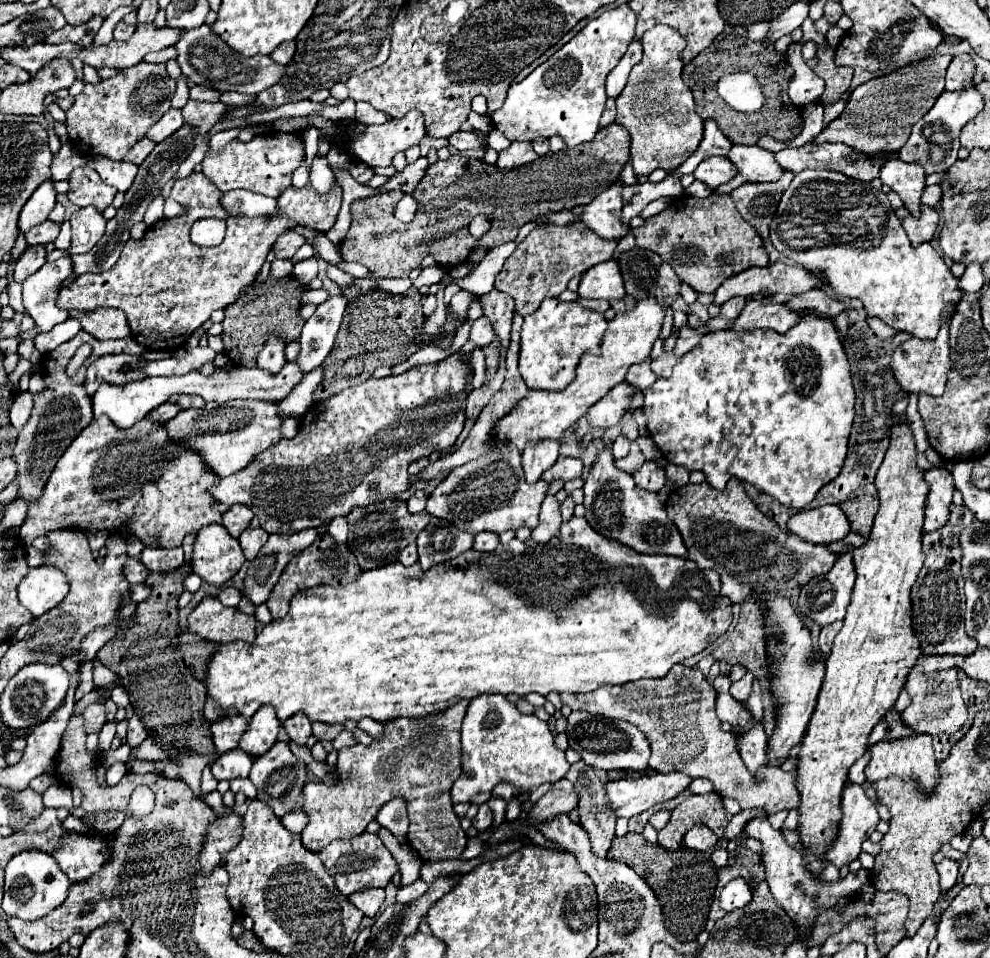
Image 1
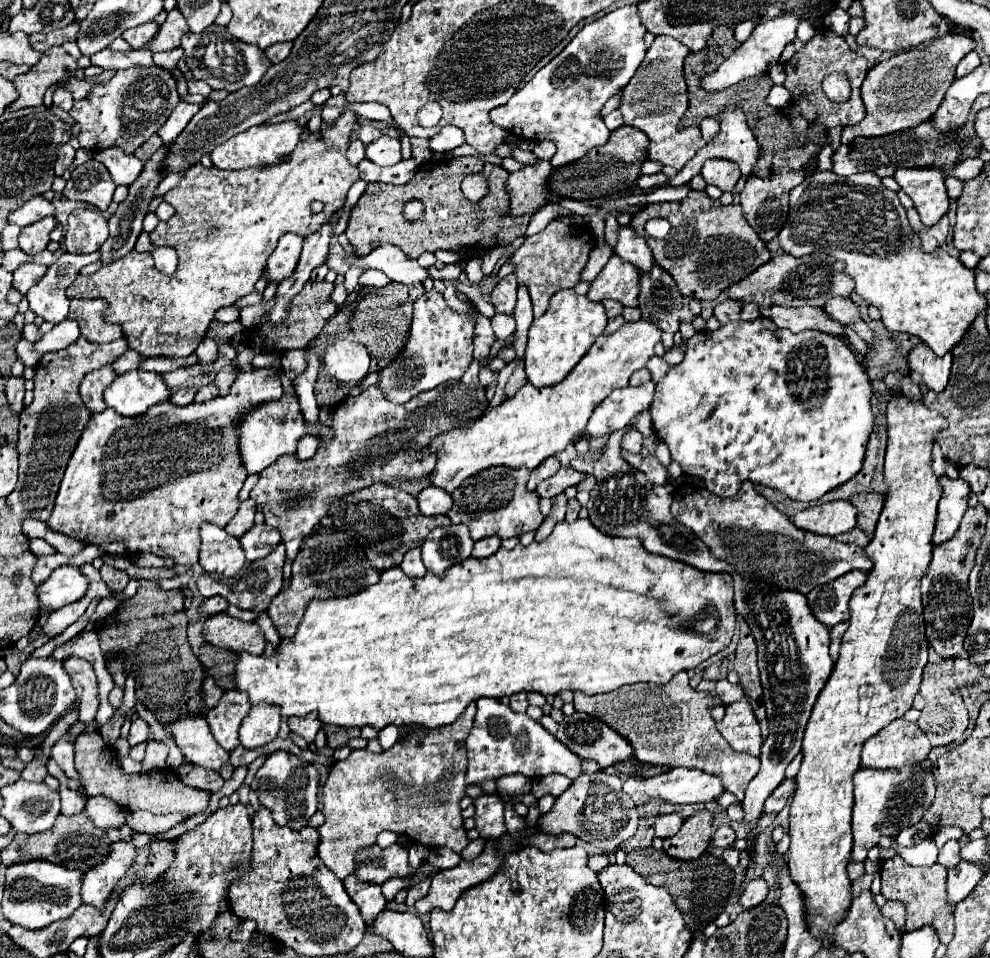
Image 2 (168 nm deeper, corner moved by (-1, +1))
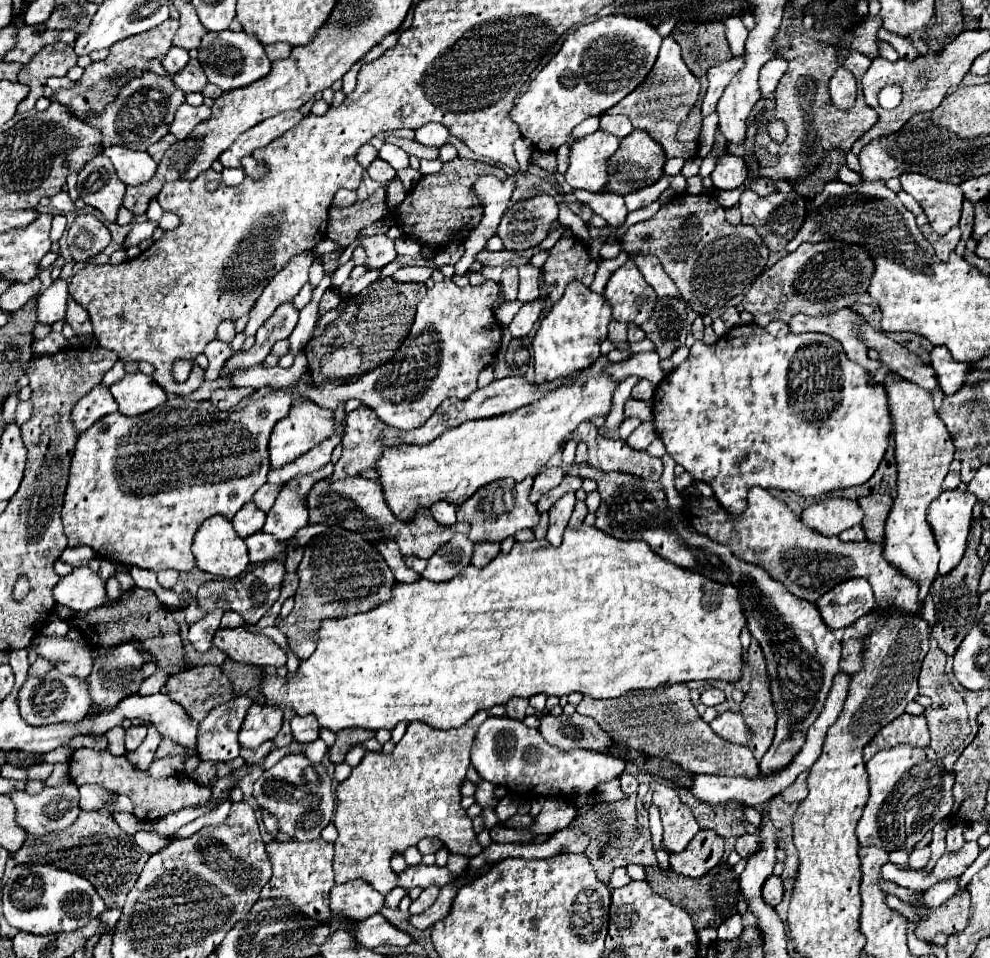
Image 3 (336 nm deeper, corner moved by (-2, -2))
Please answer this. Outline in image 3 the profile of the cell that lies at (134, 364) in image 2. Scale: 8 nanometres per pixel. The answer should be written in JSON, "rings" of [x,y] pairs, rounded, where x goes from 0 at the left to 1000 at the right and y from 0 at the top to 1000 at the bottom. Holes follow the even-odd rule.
{"rings":[[[118,377],[110,387],[108,387],[108,391],[104,394],[104,402],[106,404],[112,404],[114,400],[118,400],[120,396],[124,396],[124,391],[126,391],[126,385],[124,385],[124,377]]]}

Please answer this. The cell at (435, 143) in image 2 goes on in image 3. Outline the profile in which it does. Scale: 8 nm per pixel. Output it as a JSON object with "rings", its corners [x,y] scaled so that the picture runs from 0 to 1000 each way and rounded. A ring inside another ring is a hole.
{"rings":[[[431,128],[431,130],[425,130],[423,135],[419,135],[419,145],[425,149],[425,151],[433,151],[433,153],[445,153],[452,149],[454,145],[454,137],[452,133],[447,133],[445,128]]]}

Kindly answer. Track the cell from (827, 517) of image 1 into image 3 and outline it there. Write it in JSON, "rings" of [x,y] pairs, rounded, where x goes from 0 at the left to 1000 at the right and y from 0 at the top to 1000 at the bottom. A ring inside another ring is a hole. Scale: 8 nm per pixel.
{"rings":[[[831,521],[817,527],[809,535],[809,544],[831,558],[847,558],[849,554],[870,546],[872,531],[860,521]]]}

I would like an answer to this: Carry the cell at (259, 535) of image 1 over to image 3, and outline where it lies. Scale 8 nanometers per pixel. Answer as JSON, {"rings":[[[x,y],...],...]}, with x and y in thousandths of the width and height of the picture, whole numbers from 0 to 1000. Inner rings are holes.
{"rings":[[[260,554],[260,556],[252,558],[247,563],[247,567],[252,571],[252,584],[254,584],[254,588],[272,586],[278,579],[282,579],[286,575],[286,571],[290,569],[290,567],[280,567],[276,558],[266,556],[266,554]]]}

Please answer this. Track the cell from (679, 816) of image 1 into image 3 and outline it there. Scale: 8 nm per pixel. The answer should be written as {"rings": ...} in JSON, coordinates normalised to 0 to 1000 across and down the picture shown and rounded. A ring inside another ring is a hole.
{"rings":[[[706,867],[694,886],[686,892],[678,892],[678,907],[692,915],[710,915],[718,909],[730,895],[732,878],[722,867]]]}

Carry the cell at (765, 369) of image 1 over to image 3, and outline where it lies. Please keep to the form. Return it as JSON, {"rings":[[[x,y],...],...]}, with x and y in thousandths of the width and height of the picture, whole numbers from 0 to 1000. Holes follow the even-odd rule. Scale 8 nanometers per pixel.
{"rings":[[[791,335],[773,341],[746,339],[722,360],[702,356],[696,373],[664,402],[660,442],[682,483],[690,485],[702,502],[714,504],[738,538],[755,531],[755,513],[763,506],[795,510],[809,519],[872,506],[892,481],[900,456],[894,404],[884,400],[868,379],[856,375],[841,352],[833,348],[805,350]]]}

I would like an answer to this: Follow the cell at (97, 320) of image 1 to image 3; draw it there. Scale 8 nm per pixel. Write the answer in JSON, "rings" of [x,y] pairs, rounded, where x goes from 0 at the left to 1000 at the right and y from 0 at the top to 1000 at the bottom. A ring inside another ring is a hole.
{"rings":[[[72,310],[68,312],[68,329],[66,329],[66,335],[78,346],[78,348],[88,348],[88,350],[94,350],[94,343],[92,343],[92,335],[90,335],[90,329],[84,320],[80,320],[80,316],[76,316]]]}

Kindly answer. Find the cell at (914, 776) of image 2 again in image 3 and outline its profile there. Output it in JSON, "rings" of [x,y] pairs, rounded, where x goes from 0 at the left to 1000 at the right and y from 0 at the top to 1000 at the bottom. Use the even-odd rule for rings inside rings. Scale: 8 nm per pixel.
{"rings":[[[906,778],[888,784],[876,794],[876,807],[880,817],[880,832],[874,840],[872,853],[866,861],[866,874],[870,882],[882,882],[890,884],[894,888],[916,888],[920,890],[924,882],[932,876],[936,867],[944,863],[944,859],[959,853],[963,844],[963,817],[965,811],[953,801],[953,794],[946,790],[946,786],[940,780],[920,780],[920,778]]]}

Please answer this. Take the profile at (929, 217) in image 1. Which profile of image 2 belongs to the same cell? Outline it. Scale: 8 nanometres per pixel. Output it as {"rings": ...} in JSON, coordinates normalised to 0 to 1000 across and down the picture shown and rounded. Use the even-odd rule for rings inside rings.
{"rings":[[[919,217],[917,230],[919,230],[919,236],[923,238],[923,242],[929,246],[933,263],[943,263],[949,255],[954,255],[956,244],[958,244],[958,228],[956,225],[952,225],[949,232],[943,236],[933,236],[927,228],[927,221],[923,217]]]}

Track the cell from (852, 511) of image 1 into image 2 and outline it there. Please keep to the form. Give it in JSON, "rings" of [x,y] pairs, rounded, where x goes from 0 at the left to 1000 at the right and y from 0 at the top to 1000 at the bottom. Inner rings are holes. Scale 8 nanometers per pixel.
{"rings":[[[863,516],[859,524],[867,532],[867,551],[873,553],[877,562],[881,562],[891,526],[893,526],[893,518],[891,516]]]}

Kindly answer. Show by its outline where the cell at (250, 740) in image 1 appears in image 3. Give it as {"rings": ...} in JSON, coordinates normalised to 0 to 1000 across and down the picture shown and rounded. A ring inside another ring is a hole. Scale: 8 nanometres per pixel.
{"rings":[[[256,734],[249,740],[247,753],[245,753],[243,763],[241,763],[243,780],[258,782],[268,773],[278,771],[278,767],[284,761],[284,753],[286,753],[286,742],[282,738]]]}

